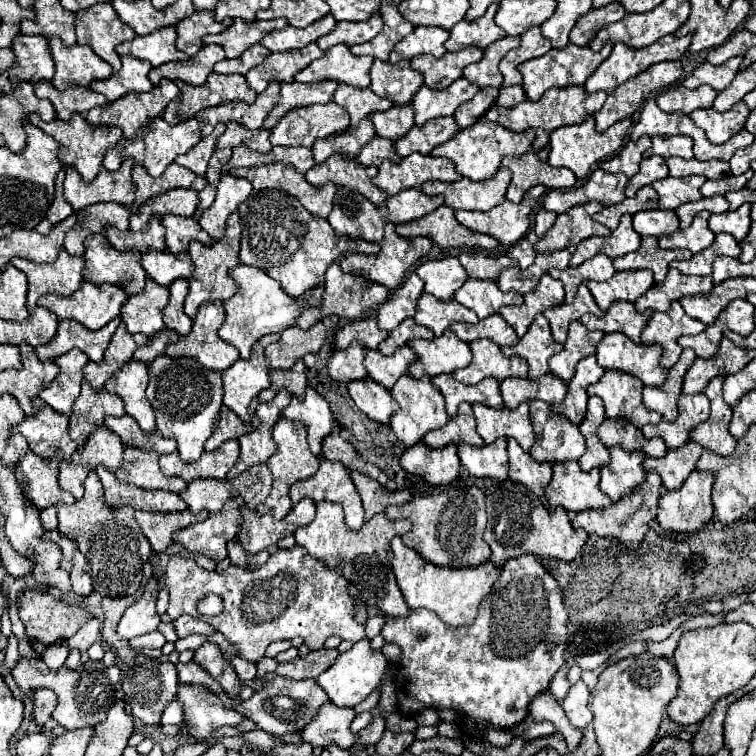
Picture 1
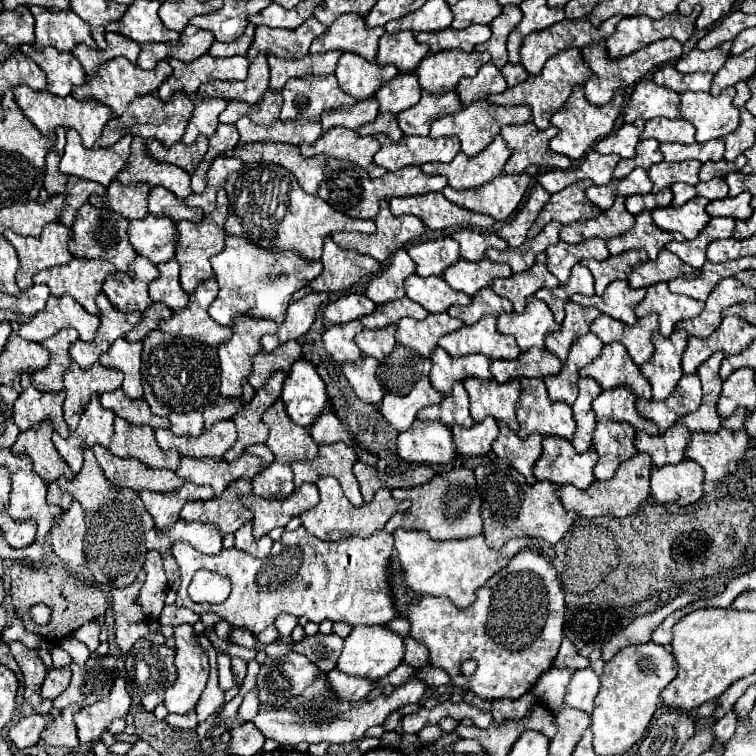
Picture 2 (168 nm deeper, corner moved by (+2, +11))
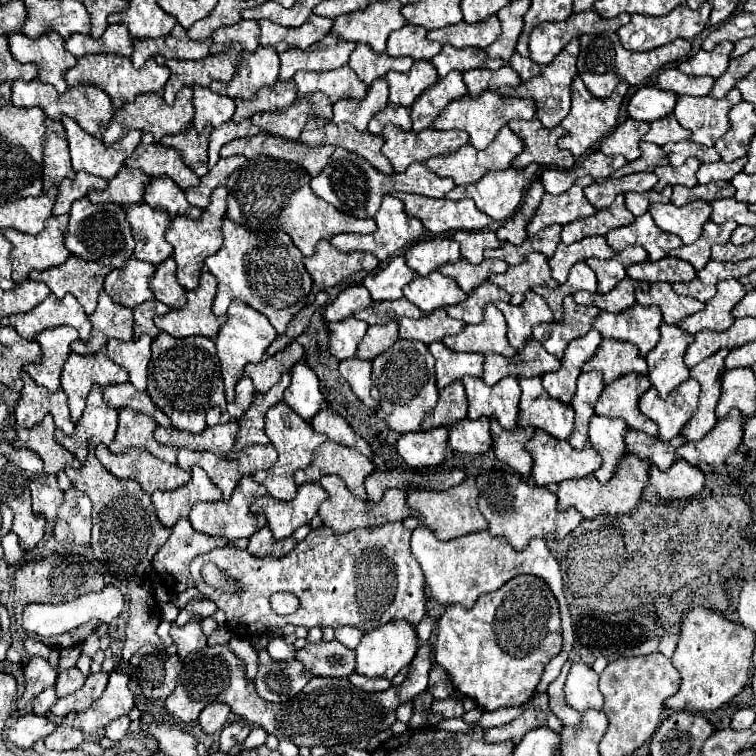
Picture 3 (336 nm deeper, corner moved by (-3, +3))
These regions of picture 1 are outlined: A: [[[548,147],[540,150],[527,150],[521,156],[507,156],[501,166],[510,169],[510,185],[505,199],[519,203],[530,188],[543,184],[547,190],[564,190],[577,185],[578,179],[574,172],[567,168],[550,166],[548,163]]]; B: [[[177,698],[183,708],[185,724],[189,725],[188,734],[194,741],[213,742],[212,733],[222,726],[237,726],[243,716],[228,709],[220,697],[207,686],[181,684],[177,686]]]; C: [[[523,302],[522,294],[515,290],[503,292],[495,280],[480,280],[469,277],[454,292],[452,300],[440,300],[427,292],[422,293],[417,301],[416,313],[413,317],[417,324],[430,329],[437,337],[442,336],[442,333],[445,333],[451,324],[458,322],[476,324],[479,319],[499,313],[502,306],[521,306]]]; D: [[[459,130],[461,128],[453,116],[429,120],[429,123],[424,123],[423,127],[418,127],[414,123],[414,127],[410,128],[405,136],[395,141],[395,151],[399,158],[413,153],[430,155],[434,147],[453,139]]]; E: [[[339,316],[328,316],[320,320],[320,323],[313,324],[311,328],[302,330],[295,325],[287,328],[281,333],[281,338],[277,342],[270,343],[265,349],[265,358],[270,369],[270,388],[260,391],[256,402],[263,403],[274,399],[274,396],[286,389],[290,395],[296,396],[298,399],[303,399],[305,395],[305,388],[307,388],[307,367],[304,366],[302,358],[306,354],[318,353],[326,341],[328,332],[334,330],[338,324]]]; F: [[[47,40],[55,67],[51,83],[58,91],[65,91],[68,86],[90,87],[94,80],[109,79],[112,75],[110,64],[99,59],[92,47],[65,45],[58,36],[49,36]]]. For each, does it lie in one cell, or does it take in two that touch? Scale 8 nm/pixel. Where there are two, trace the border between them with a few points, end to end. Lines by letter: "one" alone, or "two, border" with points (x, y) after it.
A: one
B: one
C: two, border (453, 299), (471, 309), (478, 319)
D: one
E: two, border (301, 359), (297, 359), (284, 369), (271, 369)
F: one

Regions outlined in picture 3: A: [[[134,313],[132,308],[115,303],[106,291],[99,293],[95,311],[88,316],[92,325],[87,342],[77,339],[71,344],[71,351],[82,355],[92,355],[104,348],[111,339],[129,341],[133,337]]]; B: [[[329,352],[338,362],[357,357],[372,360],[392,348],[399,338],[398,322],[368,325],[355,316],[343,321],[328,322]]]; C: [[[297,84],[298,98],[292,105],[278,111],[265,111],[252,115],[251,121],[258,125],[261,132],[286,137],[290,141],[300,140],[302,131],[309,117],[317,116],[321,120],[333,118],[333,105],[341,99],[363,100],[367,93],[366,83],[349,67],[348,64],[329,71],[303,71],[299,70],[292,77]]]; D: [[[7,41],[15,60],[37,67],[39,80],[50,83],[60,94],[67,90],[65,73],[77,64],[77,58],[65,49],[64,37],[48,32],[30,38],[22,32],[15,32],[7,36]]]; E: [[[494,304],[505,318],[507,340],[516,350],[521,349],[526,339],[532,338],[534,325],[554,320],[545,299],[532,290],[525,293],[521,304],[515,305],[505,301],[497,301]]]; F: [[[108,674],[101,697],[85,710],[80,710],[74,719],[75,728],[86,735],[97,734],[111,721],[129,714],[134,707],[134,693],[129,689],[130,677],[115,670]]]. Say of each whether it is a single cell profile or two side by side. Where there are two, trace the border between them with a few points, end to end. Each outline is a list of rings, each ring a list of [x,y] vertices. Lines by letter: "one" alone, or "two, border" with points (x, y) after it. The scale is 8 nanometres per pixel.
A: one
B: two, border (370, 325), (357, 345), (356, 356)
C: two, border (298, 98), (311, 91), (321, 90), (333, 104)
D: one
E: one
F: one

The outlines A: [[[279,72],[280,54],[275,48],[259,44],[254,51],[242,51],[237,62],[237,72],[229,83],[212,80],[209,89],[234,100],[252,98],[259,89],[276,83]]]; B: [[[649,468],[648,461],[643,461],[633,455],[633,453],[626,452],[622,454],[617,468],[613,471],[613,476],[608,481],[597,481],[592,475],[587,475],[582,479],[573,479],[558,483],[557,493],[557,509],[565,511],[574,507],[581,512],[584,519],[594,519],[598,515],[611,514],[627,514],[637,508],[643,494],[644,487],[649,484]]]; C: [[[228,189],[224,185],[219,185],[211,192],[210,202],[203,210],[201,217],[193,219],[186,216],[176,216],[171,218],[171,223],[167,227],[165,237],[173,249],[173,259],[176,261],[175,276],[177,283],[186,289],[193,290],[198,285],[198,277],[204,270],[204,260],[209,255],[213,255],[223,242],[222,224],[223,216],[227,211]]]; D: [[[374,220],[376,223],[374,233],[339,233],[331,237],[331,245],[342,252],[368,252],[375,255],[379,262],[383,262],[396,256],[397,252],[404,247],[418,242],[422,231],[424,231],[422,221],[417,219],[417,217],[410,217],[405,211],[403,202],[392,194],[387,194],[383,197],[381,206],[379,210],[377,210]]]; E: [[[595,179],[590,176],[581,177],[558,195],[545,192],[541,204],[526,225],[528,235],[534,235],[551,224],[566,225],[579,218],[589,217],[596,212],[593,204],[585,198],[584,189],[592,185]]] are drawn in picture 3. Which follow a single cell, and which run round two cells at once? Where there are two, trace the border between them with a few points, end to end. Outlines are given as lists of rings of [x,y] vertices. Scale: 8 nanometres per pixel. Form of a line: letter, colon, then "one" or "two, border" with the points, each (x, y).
A: one
B: one
C: one
D: one
E: one

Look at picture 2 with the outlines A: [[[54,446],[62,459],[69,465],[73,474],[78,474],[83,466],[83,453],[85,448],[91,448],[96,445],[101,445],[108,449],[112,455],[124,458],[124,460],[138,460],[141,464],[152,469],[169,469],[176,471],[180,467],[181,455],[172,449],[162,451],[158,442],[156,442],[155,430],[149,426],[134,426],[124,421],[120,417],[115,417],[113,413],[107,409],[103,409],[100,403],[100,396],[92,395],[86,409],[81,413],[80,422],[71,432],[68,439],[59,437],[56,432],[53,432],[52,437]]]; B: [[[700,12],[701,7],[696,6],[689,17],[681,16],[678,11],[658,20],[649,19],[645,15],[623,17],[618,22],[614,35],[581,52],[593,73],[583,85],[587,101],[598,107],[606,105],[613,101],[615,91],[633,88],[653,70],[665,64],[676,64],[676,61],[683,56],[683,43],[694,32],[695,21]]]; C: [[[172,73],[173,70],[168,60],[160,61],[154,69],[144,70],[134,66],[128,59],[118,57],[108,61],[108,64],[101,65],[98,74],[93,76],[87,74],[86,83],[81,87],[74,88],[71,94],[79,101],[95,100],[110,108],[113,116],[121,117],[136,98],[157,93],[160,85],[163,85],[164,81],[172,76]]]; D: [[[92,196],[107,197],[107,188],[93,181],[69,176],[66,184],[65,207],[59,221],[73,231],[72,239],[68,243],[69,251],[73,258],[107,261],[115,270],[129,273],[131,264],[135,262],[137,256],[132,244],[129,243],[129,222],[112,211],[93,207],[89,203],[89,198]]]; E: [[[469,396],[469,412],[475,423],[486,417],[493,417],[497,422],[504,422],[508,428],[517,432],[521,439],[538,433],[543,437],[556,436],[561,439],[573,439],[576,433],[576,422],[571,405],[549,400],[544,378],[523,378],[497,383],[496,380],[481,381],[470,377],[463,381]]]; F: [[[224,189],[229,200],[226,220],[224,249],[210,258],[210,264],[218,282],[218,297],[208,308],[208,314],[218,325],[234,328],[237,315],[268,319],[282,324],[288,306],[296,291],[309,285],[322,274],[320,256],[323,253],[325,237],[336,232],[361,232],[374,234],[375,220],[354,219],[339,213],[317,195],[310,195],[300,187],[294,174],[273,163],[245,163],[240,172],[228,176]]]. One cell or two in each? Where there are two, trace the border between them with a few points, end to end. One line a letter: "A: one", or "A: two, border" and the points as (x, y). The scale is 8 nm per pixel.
A: two, border (115, 417), (113, 421), (113, 434), (108, 449)
B: two, border (605, 41), (606, 54), (612, 59), (625, 57), (651, 42), (668, 37), (682, 44)
C: one
D: two, border (88, 202), (77, 212), (72, 228)
E: two, border (520, 380), (521, 389), (515, 409), (516, 419), (519, 423), (517, 432)
F: two, border (227, 236), (243, 236), (268, 251), (292, 251), (302, 259), (319, 260)

